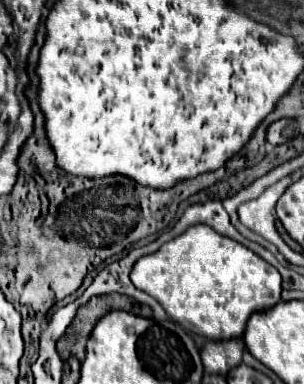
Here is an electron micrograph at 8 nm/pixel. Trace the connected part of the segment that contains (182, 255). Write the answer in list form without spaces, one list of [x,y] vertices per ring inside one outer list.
[[[191,225],[191,229],[185,229],[173,241],[161,245],[159,251],[141,257],[133,265],[131,281],[155,297],[173,321],[181,323],[187,331],[207,339],[233,339],[243,335],[251,313],[269,309],[281,301],[281,273],[241,243],[231,241],[229,237],[219,237],[215,229],[207,229],[205,225]]]

